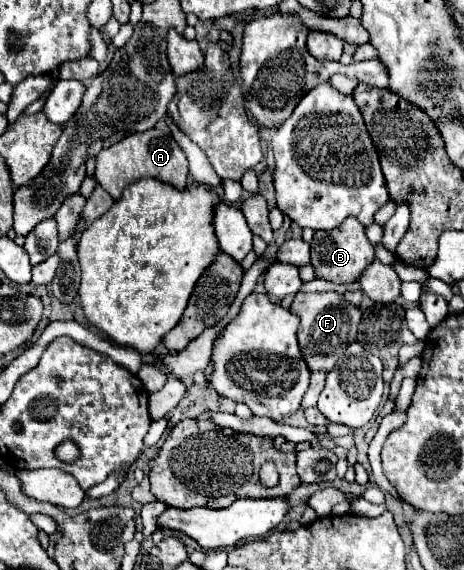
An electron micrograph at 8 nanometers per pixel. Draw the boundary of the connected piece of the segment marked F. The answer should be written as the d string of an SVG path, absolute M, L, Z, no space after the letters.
M297 292L291 304L291 312L301 318L297 336L299 336L299 346L305 356L305 362L309 364L309 370L329 372L339 360L339 356L345 352L345 348L351 342L355 342L361 310L351 302L347 302L337 292Z

